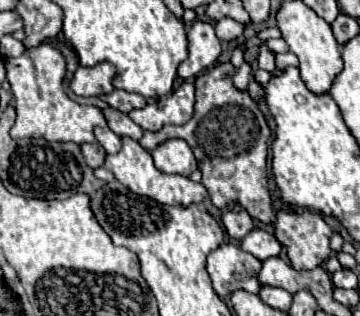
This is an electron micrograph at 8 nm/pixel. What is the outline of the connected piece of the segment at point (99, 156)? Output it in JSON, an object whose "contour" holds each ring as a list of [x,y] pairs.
{"contour":[[[93,141],[93,143],[81,143],[79,147],[81,147],[81,153],[83,153],[85,163],[87,163],[89,167],[95,169],[95,167],[101,167],[101,165],[103,165],[105,149],[101,149],[101,145],[99,145],[97,141]]]}

